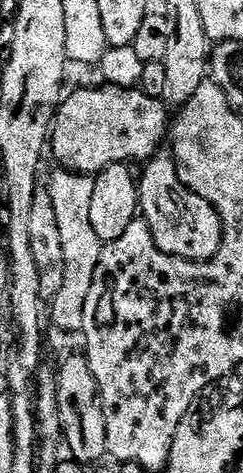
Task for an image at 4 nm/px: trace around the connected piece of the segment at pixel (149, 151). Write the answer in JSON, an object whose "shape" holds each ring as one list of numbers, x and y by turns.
{"shape":[[103,85,101,89,81,89,73,95,66,96,69,103,69,130,66,131,65,145,69,149,61,149,57,153,58,166,69,171,86,175,96,175,109,165,126,163,143,163,155,156,162,144,163,133,167,131,167,107,161,99,147,96,140,88,119,88]]}

